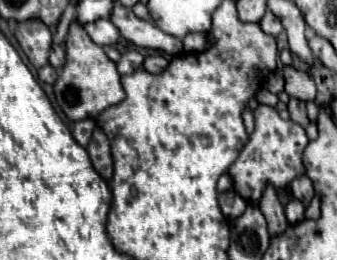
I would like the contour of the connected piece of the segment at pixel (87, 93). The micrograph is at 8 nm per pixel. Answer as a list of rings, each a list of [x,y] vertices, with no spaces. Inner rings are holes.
[[[72,21],[70,33],[66,37],[66,63],[54,83],[54,95],[60,109],[70,121],[96,119],[104,109],[118,105],[126,97],[120,85],[120,73],[116,71],[116,63],[106,57],[100,45],[92,43],[82,25],[76,21]]]

